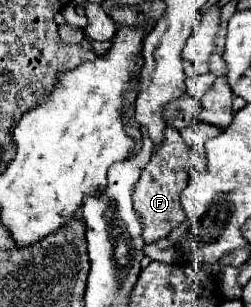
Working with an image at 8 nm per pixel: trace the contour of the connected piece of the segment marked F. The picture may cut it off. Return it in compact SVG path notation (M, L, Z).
M166 126L164 144L160 146L158 154L152 156L148 166L142 170L142 176L134 188L134 208L140 214L140 218L144 220L142 222L144 244L152 244L160 238L166 238L184 220L180 196L188 182L188 170L192 166L192 158L194 158L194 148L190 148L184 142L184 138L180 136L180 132L176 128Z

